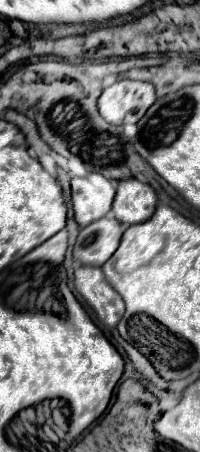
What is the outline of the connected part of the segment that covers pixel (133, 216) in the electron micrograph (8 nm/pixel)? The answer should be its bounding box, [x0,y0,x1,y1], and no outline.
[112,178,158,226]

